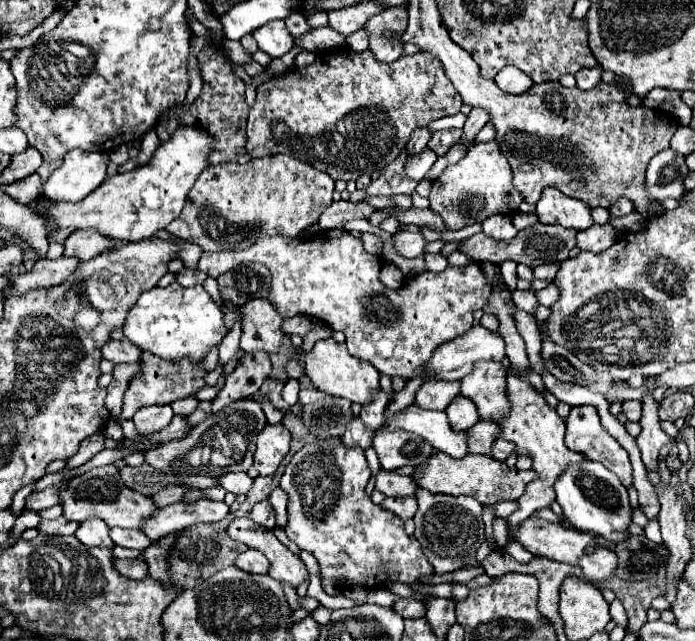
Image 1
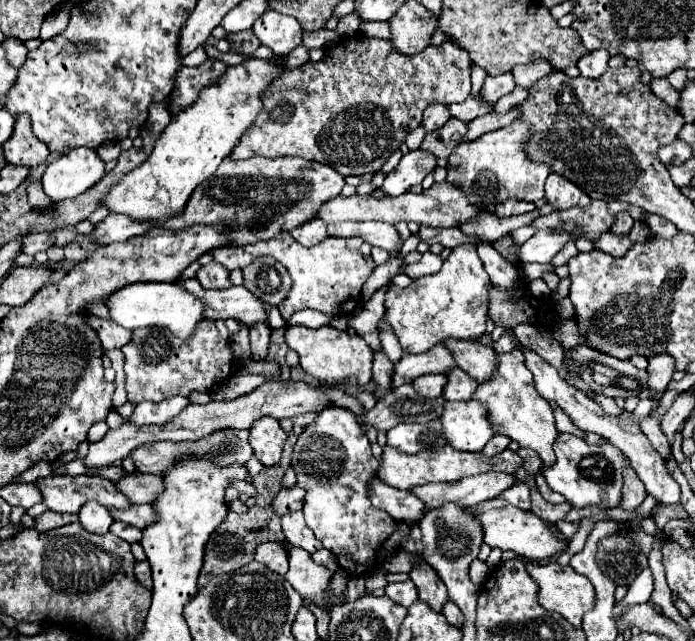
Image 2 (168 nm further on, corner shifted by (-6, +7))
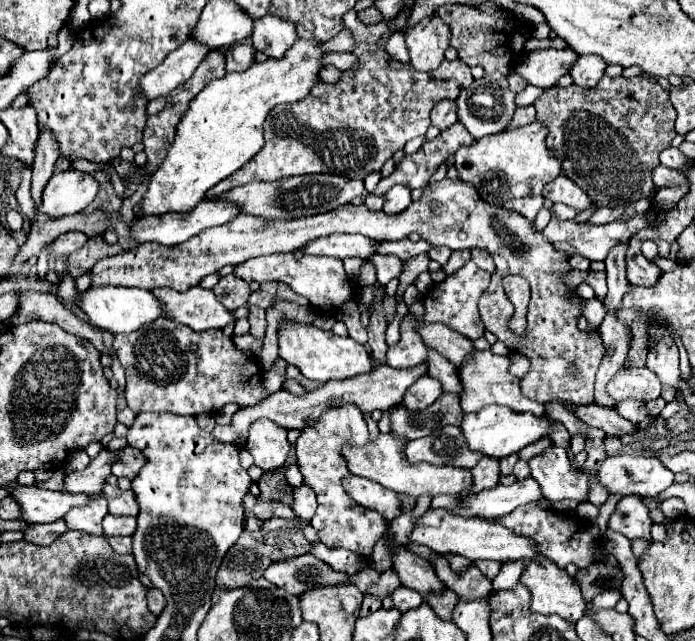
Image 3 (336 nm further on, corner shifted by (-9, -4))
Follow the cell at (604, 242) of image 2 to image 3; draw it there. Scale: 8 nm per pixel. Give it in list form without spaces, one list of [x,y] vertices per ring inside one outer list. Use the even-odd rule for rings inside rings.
[[[641,252],[627,254],[627,280],[631,284],[639,284],[639,286],[655,284],[659,274],[661,274],[661,270],[653,262],[649,262]]]

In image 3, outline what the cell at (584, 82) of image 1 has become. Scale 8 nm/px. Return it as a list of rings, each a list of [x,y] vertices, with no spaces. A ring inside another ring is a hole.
[[[579,56],[575,62],[575,68],[571,68],[569,74],[573,76],[573,82],[577,86],[593,88],[605,74],[605,68],[607,68],[607,64],[603,64],[603,60],[599,60],[599,56]]]

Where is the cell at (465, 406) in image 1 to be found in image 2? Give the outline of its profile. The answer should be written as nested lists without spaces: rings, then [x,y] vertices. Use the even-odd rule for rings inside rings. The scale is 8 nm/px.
[[[452,367],[446,377],[448,377],[448,383],[444,387],[446,399],[462,399],[462,401],[472,399],[472,393],[476,391],[478,383],[470,375],[466,375],[460,367]]]

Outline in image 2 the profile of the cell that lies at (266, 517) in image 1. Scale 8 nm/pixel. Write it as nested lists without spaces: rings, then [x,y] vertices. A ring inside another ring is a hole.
[[[300,485],[294,487],[282,487],[282,491],[276,495],[274,499],[274,511],[280,515],[292,513],[292,511],[300,511],[304,505],[304,495],[306,491]]]

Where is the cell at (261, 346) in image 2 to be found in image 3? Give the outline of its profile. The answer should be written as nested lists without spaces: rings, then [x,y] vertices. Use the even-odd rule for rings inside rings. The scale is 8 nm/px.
[[[249,306],[251,314],[249,314],[249,324],[251,324],[251,336],[257,338],[259,342],[263,342],[265,338],[265,330],[267,330],[267,320],[265,320],[265,310],[257,308],[257,306]]]

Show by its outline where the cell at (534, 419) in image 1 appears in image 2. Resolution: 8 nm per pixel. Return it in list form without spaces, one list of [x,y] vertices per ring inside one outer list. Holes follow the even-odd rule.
[[[514,349],[510,353],[496,355],[496,361],[498,361],[496,371],[492,373],[490,379],[478,383],[478,389],[474,391],[472,399],[478,399],[488,405],[490,421],[498,429],[498,433],[504,433],[510,439],[518,441],[520,447],[534,449],[542,457],[544,465],[552,465],[552,461],[554,461],[552,443],[556,441],[558,431],[554,425],[554,415],[552,415],[550,403],[544,401],[544,397],[540,397],[536,393],[532,373],[524,365],[522,351]]]

